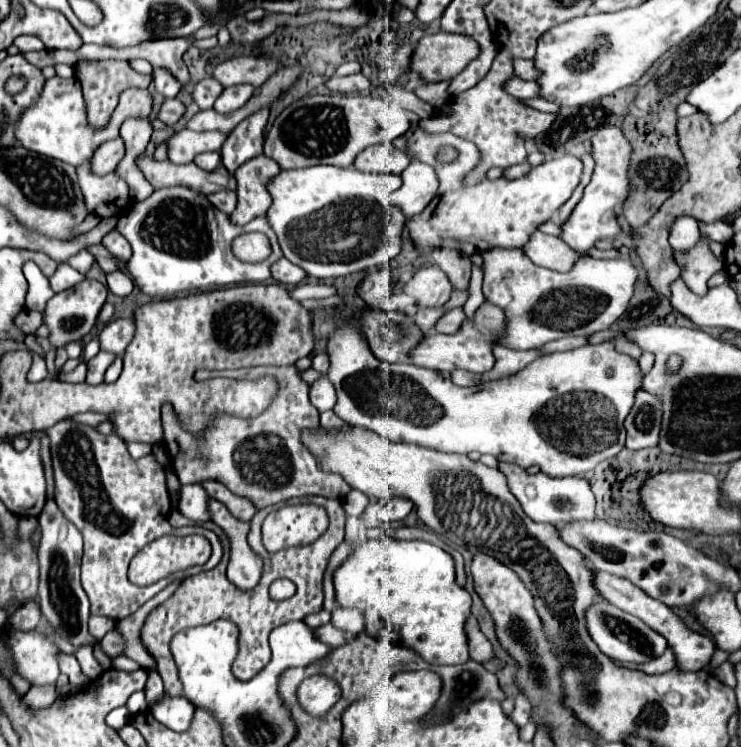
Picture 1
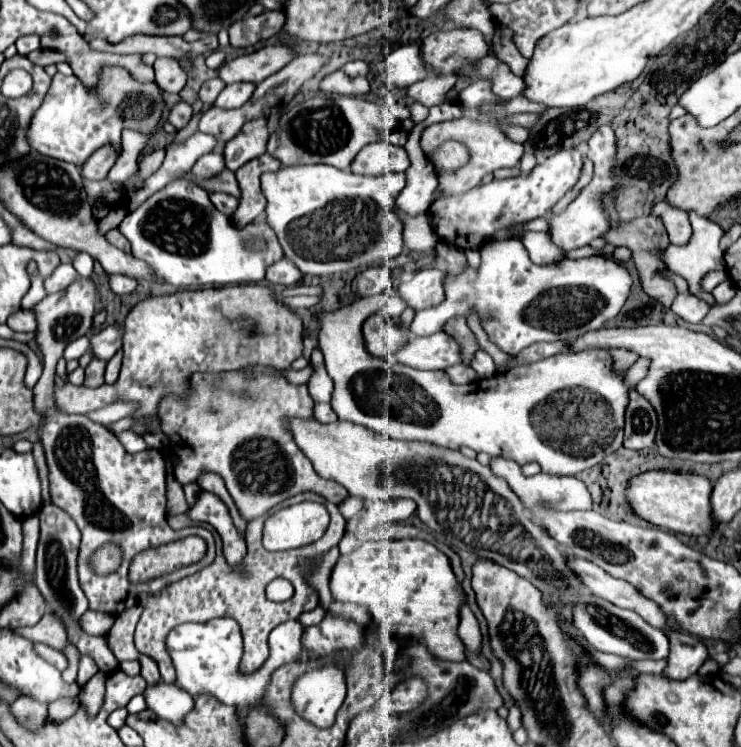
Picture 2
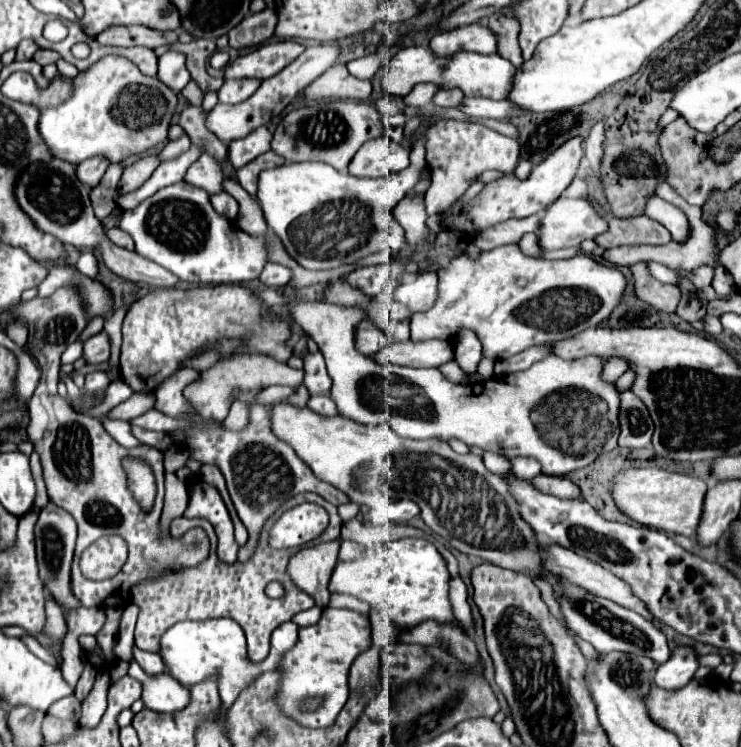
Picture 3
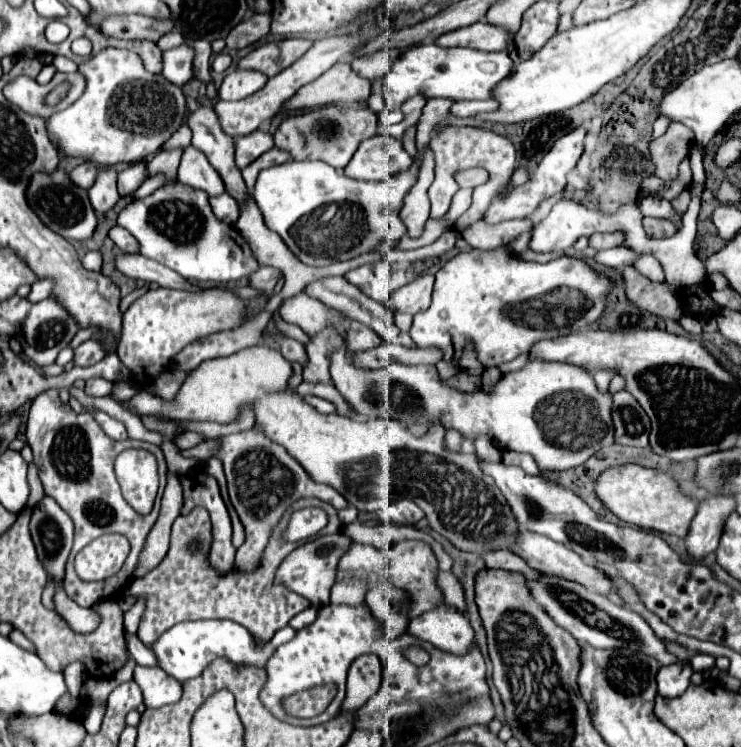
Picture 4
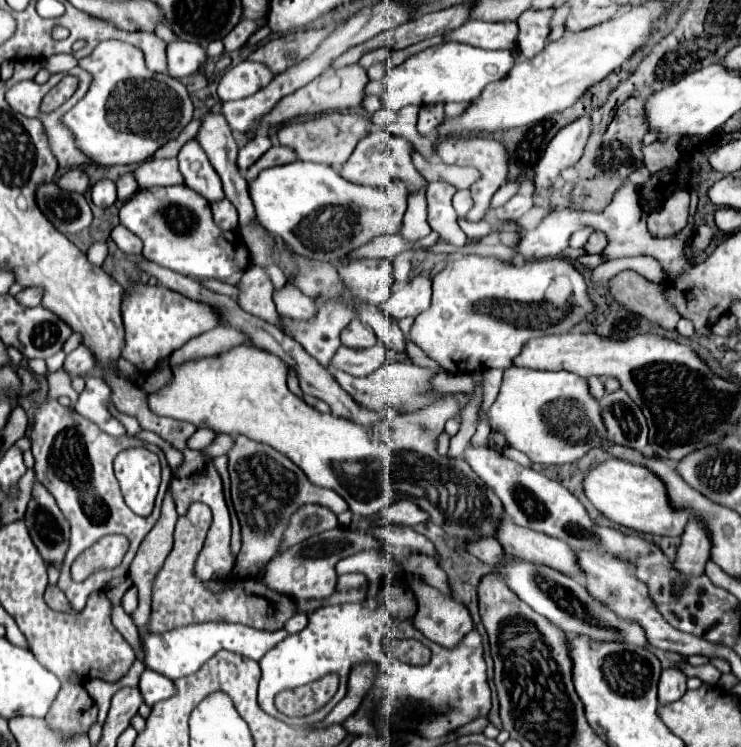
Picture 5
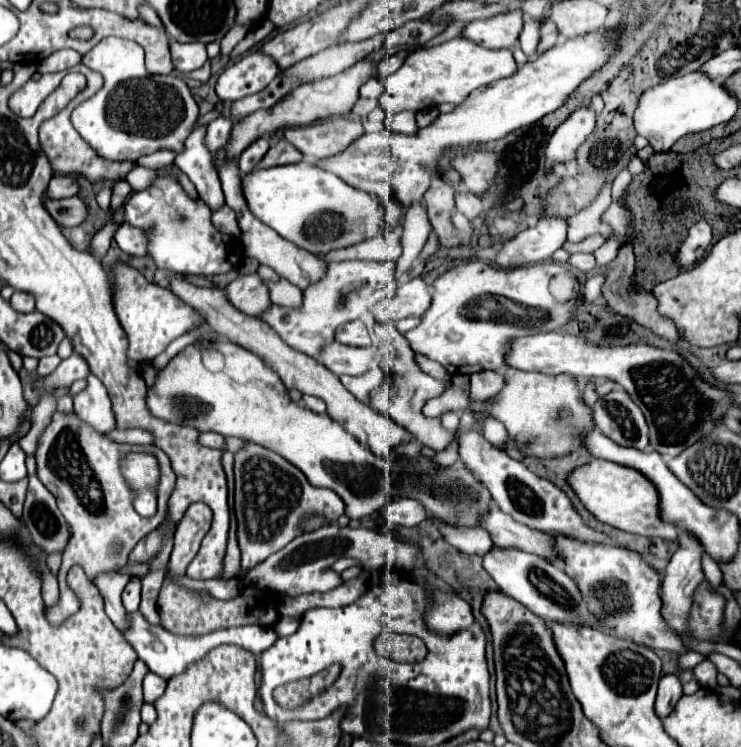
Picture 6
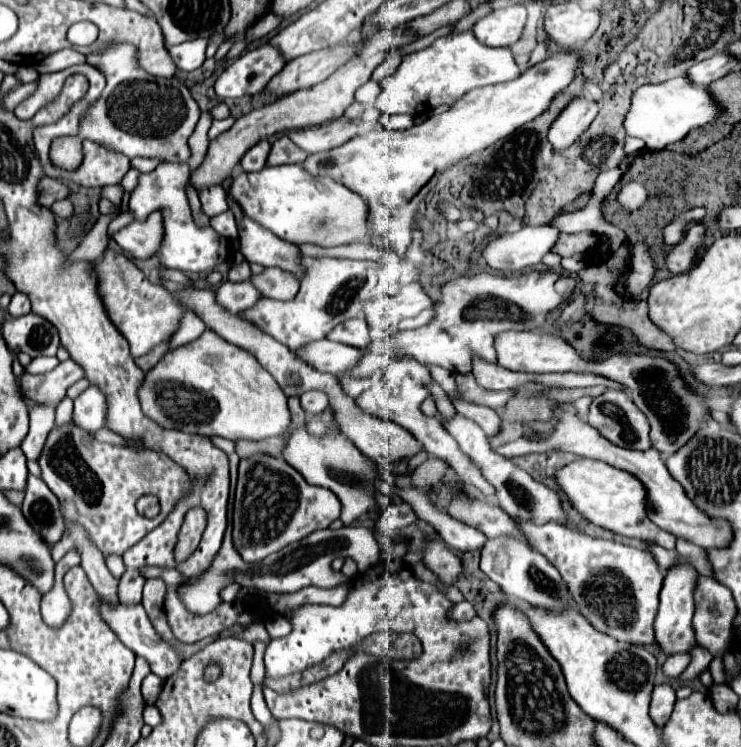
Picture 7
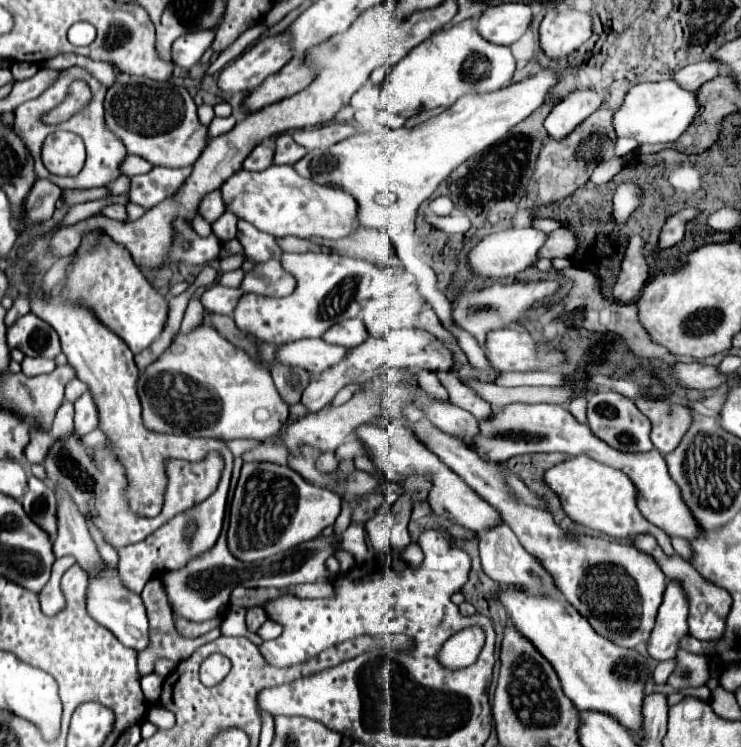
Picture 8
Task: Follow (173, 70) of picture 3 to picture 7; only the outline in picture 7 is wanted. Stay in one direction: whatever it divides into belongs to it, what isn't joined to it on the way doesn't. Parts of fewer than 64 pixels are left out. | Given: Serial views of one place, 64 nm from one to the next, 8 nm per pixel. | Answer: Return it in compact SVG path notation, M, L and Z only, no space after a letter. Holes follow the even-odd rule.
M194 38L194 40L182 42L182 44L178 44L178 46L170 46L168 52L170 52L174 64L176 64L180 70L196 70L196 68L200 68L202 62L206 60L206 56L204 56L206 46L208 46L208 40L204 40L204 38Z

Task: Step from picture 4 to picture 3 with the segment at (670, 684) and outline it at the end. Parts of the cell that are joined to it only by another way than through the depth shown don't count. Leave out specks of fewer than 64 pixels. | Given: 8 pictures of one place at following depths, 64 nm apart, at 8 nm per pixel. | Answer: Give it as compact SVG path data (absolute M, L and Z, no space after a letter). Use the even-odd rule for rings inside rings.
M680 646L672 652L670 660L666 664L660 664L656 668L656 676L654 676L654 684L664 688L664 690L678 690L684 688L694 672L698 668L698 660L696 660L696 652L692 648Z

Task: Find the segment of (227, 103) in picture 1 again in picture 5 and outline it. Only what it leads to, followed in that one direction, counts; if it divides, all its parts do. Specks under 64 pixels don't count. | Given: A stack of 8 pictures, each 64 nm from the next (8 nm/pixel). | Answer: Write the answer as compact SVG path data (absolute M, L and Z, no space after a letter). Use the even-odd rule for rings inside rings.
M240 62L224 70L224 76L218 82L218 96L222 102L240 100L256 94L274 78L272 70L268 70L262 62Z

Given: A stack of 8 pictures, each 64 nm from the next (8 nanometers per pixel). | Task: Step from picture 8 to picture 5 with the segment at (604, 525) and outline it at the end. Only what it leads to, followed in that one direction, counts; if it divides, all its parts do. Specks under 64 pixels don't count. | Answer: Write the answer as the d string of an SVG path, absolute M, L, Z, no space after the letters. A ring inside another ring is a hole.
M606 460L588 470L582 484L584 484L584 494L592 502L592 506L614 524L656 536L682 536L684 532L690 512L674 510L668 502L662 480L644 466L624 460Z

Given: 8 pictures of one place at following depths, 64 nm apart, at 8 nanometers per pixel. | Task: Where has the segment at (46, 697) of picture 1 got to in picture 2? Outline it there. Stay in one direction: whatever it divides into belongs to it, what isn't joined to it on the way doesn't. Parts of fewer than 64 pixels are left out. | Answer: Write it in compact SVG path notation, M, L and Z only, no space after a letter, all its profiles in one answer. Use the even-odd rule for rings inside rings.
M18 698L12 706L12 714L18 720L18 724L22 724L26 730L38 730L44 720L46 720L46 704L42 706L40 702L36 704L30 698Z

